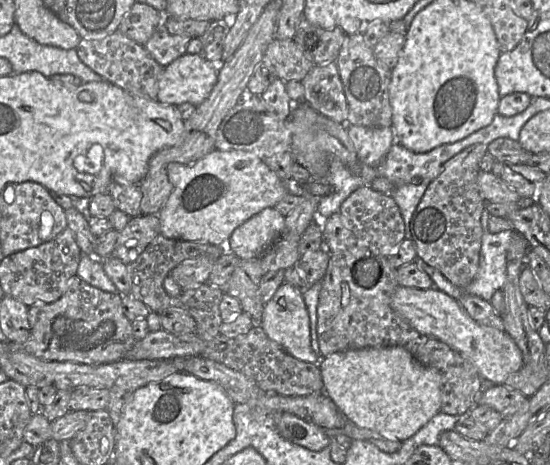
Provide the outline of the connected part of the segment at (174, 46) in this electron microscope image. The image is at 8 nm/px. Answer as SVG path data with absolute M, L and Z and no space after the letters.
M162 21L143 46L154 60L166 67L175 59L187 53L186 46L191 39L191 37L185 35L171 34Z

